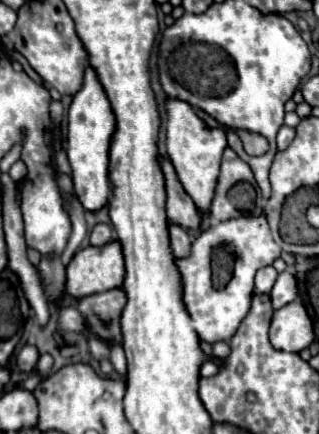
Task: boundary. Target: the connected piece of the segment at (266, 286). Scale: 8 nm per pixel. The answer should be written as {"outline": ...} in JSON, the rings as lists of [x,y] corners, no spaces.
{"outline":[[[263,267],[255,275],[255,291],[257,293],[269,293],[273,289],[273,283],[277,279],[277,271],[273,267]]]}

